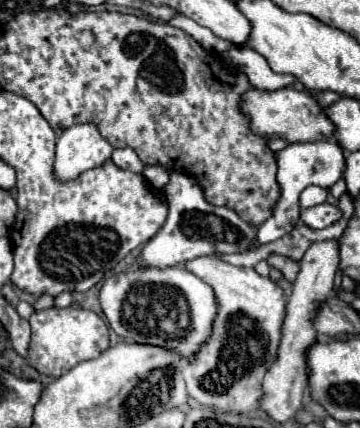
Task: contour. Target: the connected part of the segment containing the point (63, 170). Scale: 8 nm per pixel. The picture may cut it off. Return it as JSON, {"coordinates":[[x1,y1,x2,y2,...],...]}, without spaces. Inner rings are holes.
{"coordinates":[[76,123,60,133,56,141,54,177,62,183,76,179,88,169,102,167,112,155,110,143,98,135,92,123]]}

